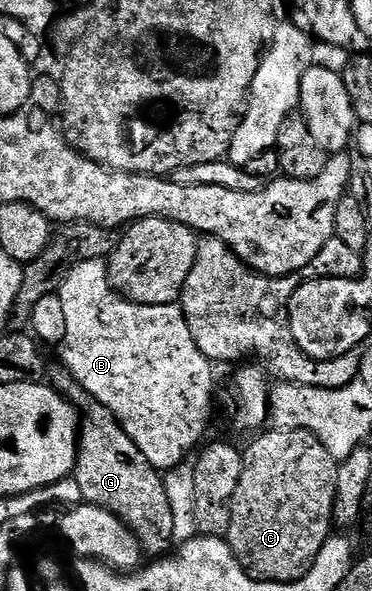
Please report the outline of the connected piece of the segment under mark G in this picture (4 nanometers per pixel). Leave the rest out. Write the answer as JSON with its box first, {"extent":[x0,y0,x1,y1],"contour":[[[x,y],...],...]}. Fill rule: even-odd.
{"extent":[46,365,173,557],"contour":[[[63,365],[49,366],[46,379],[53,390],[78,412],[76,469],[74,478],[84,503],[109,511],[131,529],[140,550],[148,557],[164,557],[173,550],[172,513],[164,489],[164,475],[142,457],[142,451],[126,437],[122,425],[93,395],[86,394]]]}

